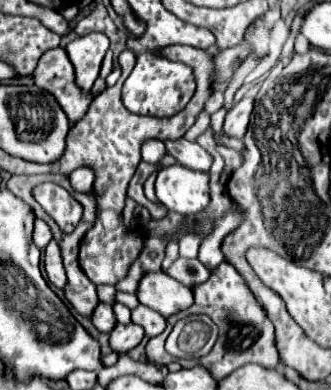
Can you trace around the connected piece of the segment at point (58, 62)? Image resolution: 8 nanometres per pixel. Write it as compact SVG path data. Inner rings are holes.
M61 46L47 50L41 56L33 72L33 78L39 88L51 92L57 98L71 124L75 124L75 120L79 120L83 112L87 112L93 96L77 88L73 66L67 58L67 52Z

